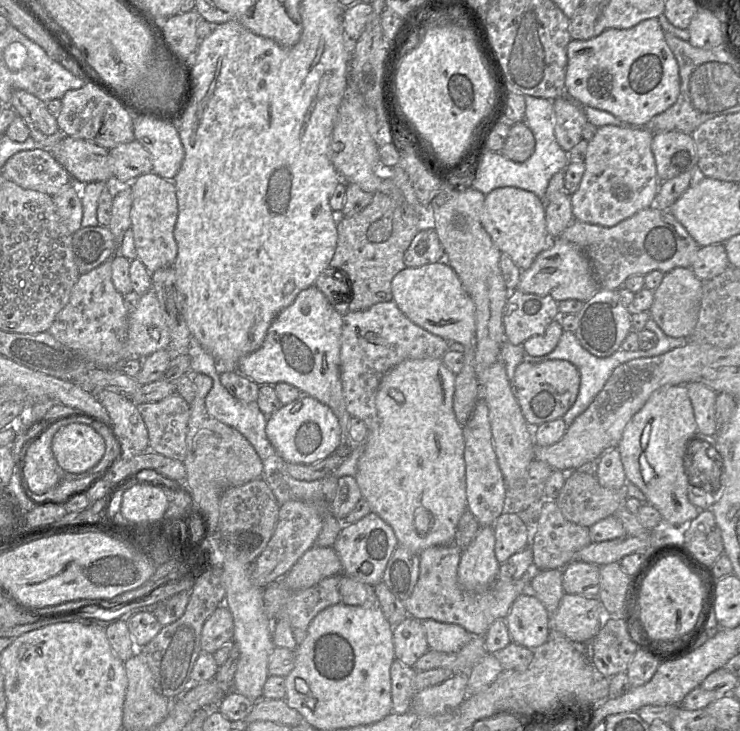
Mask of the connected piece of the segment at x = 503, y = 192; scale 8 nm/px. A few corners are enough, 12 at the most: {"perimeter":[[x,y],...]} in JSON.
{"perimeter":[[501,187],[481,223],[524,271],[551,242],[545,201]]}

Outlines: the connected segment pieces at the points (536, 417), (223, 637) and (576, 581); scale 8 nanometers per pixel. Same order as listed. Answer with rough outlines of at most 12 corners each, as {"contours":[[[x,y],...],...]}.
{"contours":[[[565,360],[522,361],[513,392],[531,428],[563,418],[580,373]],[[223,603],[206,620],[201,650],[214,654],[234,636]],[[571,561],[562,569],[564,593],[597,598],[599,569]]]}

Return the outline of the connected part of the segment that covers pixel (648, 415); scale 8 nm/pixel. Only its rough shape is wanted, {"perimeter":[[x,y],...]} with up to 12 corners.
{"perimeter":[[686,385],[656,390],[617,446],[626,482],[664,526],[701,511],[685,458],[697,423]]}

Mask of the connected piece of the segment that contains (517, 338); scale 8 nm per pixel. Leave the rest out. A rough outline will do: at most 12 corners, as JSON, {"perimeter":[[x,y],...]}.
{"perimeter":[[511,291],[504,339],[523,345],[556,319],[551,296]]}

